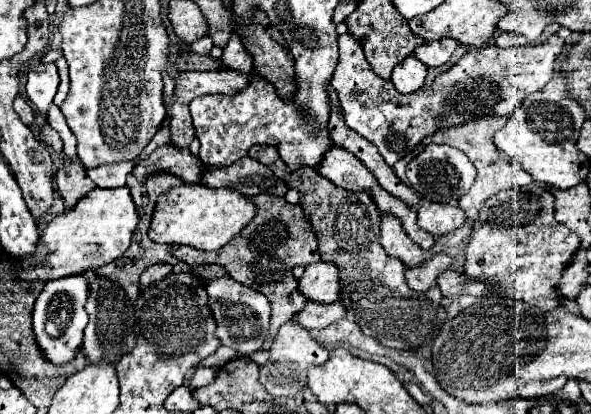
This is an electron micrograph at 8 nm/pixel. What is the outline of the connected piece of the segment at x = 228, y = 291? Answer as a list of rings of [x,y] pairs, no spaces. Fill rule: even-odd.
[[[211,278],[203,280],[205,290],[209,294],[209,310],[217,322],[217,338],[241,354],[253,354],[261,350],[263,340],[267,338],[269,318],[271,318],[271,304],[261,294],[249,286],[233,282],[231,278]]]

